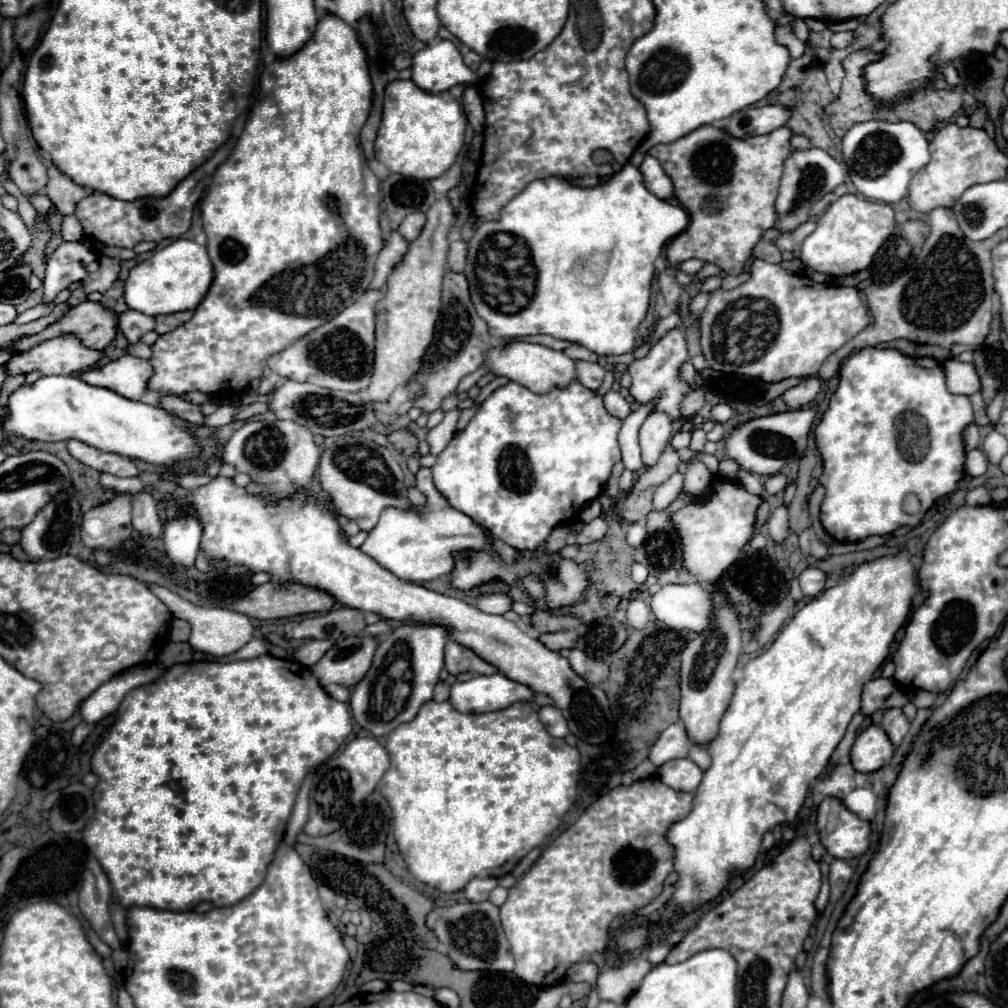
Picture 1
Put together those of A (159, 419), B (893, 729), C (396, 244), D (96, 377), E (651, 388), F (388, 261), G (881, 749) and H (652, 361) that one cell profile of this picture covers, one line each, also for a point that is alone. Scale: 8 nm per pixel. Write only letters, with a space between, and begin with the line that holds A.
A
B
C F
D
E H
G

